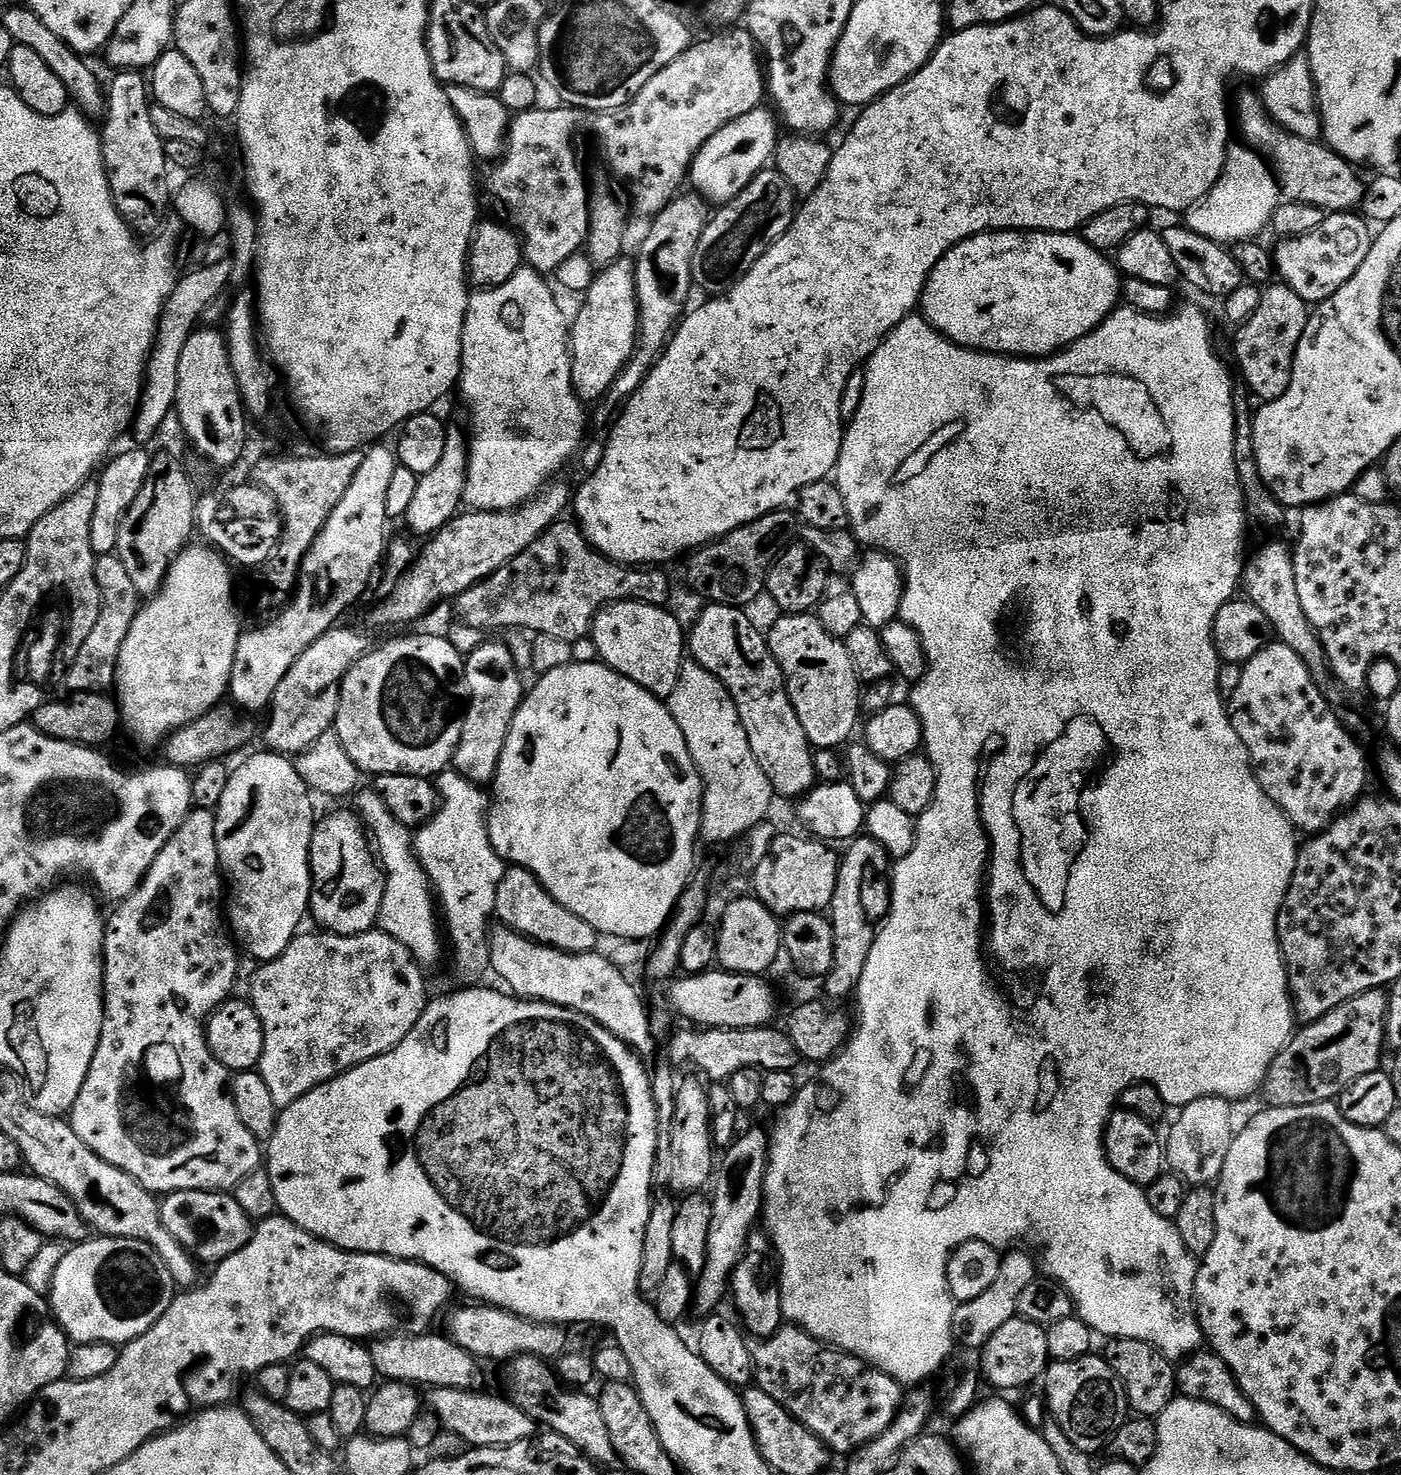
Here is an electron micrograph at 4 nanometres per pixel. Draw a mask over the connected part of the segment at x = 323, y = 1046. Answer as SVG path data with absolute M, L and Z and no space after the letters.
M379 930L357 936L315 931L297 935L277 960L261 963L252 980L250 1003L264 1031L258 1071L266 1086L270 1086L277 1110L290 1106L302 1094L310 1094L319 1084L396 1048L414 1030L430 1003L421 965L398 938Z

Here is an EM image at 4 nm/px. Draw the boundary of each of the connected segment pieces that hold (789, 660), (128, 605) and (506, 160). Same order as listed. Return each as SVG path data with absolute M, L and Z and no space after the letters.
M781 614L772 628L766 632L766 639L778 666L784 671L784 685L788 687L788 697L798 714L798 722L802 722L802 730L806 730L806 738L813 749L836 748L847 745L853 739L852 731L861 723L860 720L860 688L862 681L852 665L850 654L843 640L835 640L812 614Z
M115 554L111 556L97 556L94 578L100 587L100 613L98 622L94 622L94 630L84 632L84 641L68 668L68 677L64 684L69 688L69 693L77 692L104 692L111 689L116 682L116 662L126 640L126 634L138 609L141 607L141 597L137 596L134 584L122 567L122 562Z
M537 106L528 112L517 112L508 125L506 147L499 157L496 169L488 176L492 196L504 207L507 223L518 233L527 267L541 274L555 273L569 263L576 251L585 247L588 238L588 193L586 172L580 169L580 160L572 149L572 135L580 124L581 109L567 106L543 108Z

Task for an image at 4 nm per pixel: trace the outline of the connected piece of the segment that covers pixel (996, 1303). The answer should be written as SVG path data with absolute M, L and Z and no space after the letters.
M1008 1250L1003 1253L1000 1265L998 1266L998 1278L994 1278L994 1286L978 1298L974 1298L965 1304L957 1303L952 1310L952 1339L957 1345L964 1348L976 1348L982 1350L990 1338L1006 1322L1017 1319L1018 1298L1030 1286L1030 1282L1038 1279L1038 1264L1031 1260L1024 1252Z

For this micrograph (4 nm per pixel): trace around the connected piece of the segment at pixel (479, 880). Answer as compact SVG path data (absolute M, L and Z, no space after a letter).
M445 770L435 777L436 793L440 796L440 807L414 832L414 847L420 865L432 885L438 912L446 929L446 940L452 943L452 972L464 986L472 986L485 971L491 969L488 933L494 920L498 882L502 882L506 862L494 850L488 833L488 806L490 796L481 785L470 782L455 770Z

